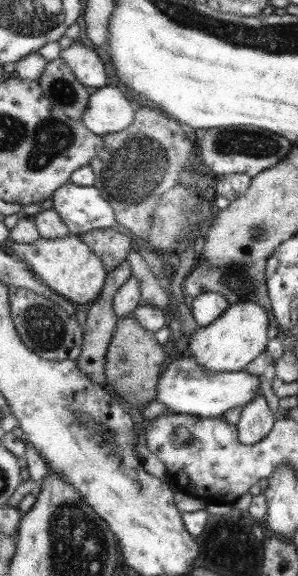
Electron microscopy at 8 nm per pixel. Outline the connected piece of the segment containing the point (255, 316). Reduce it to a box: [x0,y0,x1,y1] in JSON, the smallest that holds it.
[186,301,267,372]

